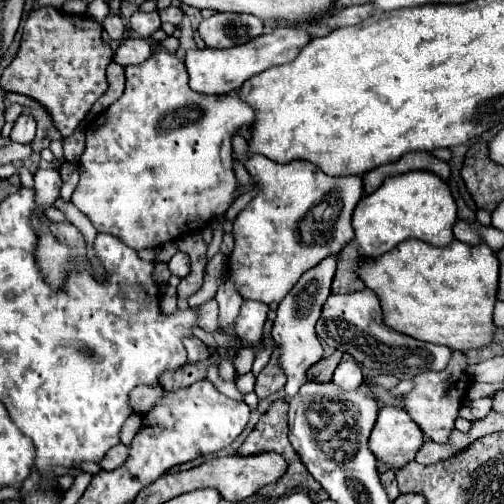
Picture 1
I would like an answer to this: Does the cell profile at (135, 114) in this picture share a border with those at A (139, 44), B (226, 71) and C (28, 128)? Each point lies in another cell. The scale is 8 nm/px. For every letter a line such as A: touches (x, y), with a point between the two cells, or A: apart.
A: touches (141, 61)
B: touches (199, 91)
C: apart

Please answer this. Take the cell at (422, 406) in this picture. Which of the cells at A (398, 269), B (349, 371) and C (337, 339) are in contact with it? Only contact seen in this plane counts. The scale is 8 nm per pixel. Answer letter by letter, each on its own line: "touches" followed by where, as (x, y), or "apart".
A: touches (458, 350)
B: apart
C: touches (435, 370)

